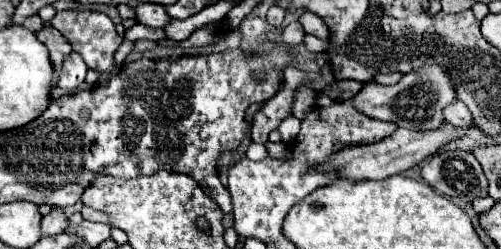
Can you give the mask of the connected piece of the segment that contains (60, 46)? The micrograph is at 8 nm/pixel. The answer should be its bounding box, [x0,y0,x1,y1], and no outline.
[36,26,72,86]

